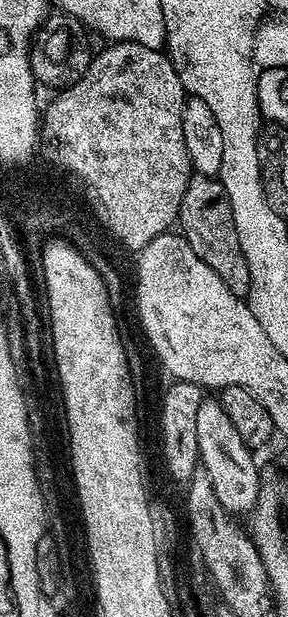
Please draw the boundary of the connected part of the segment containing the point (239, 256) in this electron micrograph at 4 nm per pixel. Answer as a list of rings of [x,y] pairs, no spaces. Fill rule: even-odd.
[[[202,176],[191,181],[189,192],[180,202],[177,225],[182,237],[192,244],[192,252],[228,284],[233,294],[249,295],[250,273],[248,260],[244,260],[244,252],[240,248],[240,236],[236,236],[236,220],[232,220],[232,204],[225,192],[214,194],[214,186],[209,177]],[[182,226],[182,227],[181,227]]]

